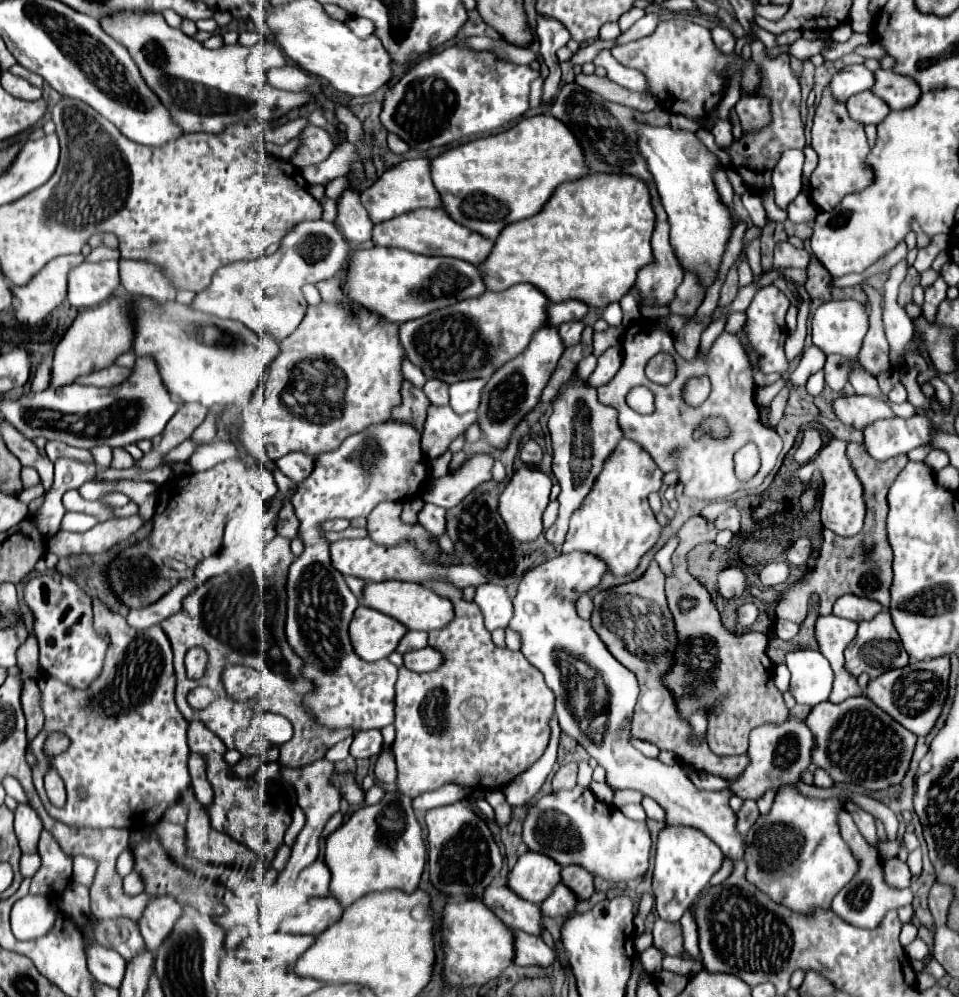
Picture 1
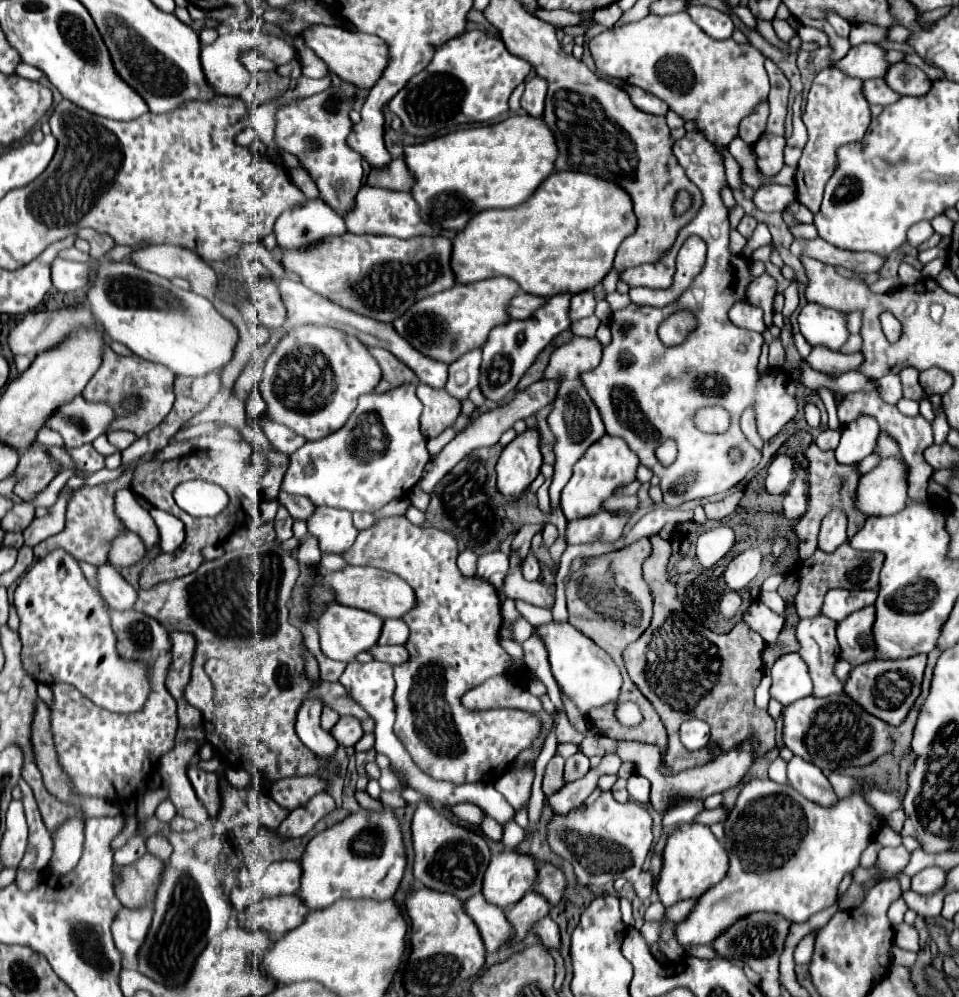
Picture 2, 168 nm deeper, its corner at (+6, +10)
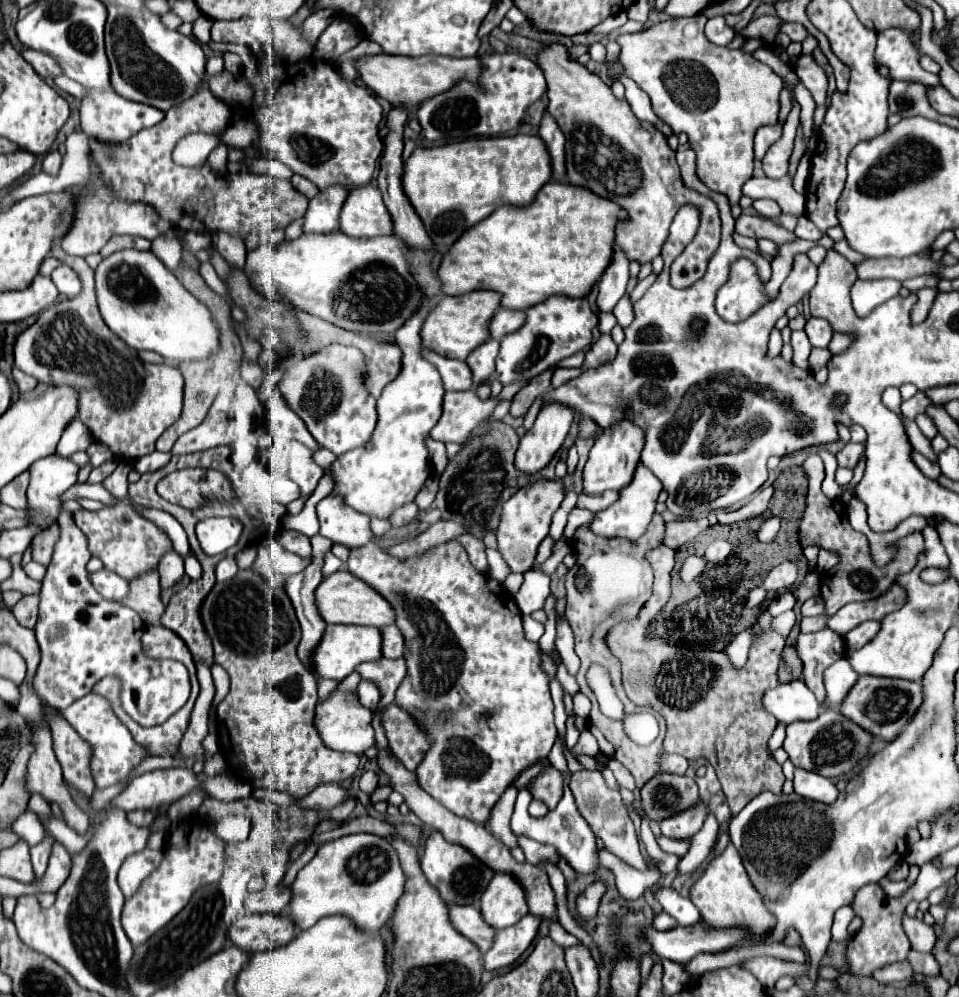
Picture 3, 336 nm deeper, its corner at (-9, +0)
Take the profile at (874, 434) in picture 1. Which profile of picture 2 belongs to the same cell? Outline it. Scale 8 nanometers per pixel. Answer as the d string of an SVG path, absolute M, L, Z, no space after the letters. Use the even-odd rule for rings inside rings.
M860 415L852 423L848 423L842 431L840 445L836 447L838 463L850 465L872 455L878 435L880 435L880 425L870 415Z

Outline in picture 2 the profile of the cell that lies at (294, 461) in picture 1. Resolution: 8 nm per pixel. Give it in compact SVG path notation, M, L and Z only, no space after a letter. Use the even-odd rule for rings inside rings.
M262 417L262 429L264 429L264 435L266 435L268 443L270 443L278 453L282 453L282 455L286 455L286 457L290 457L292 451L300 449L300 447L306 443L304 437L292 433L288 427L278 425L278 423L274 423L274 421L266 419L266 417Z

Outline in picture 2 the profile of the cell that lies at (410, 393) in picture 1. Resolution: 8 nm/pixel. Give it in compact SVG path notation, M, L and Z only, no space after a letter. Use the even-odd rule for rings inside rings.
M370 347L370 353L376 357L378 365L382 367L382 373L384 373L380 385L376 387L376 393L384 393L384 391L396 389L396 387L400 387L404 383L420 385L418 377L400 359L396 359L390 351L378 349L378 347Z

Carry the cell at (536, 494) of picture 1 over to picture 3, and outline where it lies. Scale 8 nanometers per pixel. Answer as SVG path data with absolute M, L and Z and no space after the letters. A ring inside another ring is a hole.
M551 401L541 407L535 425L521 437L515 467L521 473L537 473L543 469L569 433L575 411L563 403Z

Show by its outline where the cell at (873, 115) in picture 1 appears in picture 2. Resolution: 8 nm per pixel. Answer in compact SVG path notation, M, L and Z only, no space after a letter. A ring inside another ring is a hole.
M868 79L868 81L864 81L862 91L864 91L864 97L868 99L870 105L878 103L878 105L884 107L884 105L890 105L890 103L894 103L894 101L900 99L900 95L896 91L892 91L884 83L884 79Z

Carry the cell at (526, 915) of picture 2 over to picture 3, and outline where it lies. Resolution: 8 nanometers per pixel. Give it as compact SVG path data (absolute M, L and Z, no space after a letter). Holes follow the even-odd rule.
M527 913L523 921L519 921L517 925L499 929L491 949L483 955L483 969L493 971L513 965L535 939L539 923L541 923L539 917Z

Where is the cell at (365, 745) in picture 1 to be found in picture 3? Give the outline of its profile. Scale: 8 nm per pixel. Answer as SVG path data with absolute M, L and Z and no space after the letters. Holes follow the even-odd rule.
M359 673L347 675L343 681L339 681L339 689L335 689L335 693L331 693L331 697L327 697L327 701L317 703L317 707L315 707L313 725L319 733L319 737L323 739L323 743L333 751L345 751L345 753L361 755L365 749L375 745L375 733L371 727L373 711L363 707L359 697L357 697L359 681L361 681Z

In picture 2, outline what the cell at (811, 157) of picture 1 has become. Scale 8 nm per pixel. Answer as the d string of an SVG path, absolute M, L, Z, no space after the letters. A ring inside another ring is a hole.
M802 93L798 94L792 105L793 110L793 131L792 135L788 137L788 145L790 147L798 147L798 149L804 149L806 141L808 141L808 131L802 123Z

